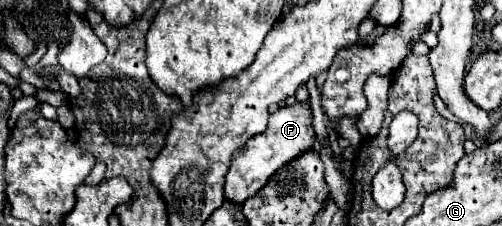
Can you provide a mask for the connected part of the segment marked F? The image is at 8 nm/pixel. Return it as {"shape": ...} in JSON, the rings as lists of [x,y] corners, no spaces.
{"shape":[[[294,103],[278,109],[268,119],[268,129],[256,137],[252,137],[244,149],[232,155],[232,165],[226,175],[226,199],[244,203],[248,197],[254,197],[270,177],[290,161],[298,159],[302,153],[310,151],[314,145],[316,133],[312,127],[312,109],[310,103]]]}

